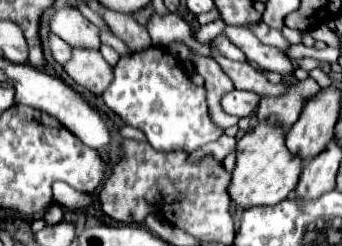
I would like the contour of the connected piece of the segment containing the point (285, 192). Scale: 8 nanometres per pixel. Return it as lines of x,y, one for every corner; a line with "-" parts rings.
267,118
261,120
237,142
237,166
229,184
229,196
237,208
273,206
289,198
289,194
295,190
301,176
303,160
289,152
289,148
285,146
285,134
285,126

